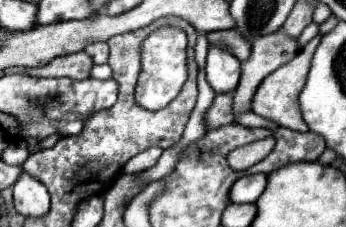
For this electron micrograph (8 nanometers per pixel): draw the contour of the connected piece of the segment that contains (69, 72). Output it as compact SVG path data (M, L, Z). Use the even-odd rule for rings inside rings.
M80 51L80 53L70 53L64 57L56 57L52 59L48 65L44 67L36 67L36 69L22 69L26 75L32 75L36 78L62 78L83 80L90 77L90 69L92 69L92 59Z

